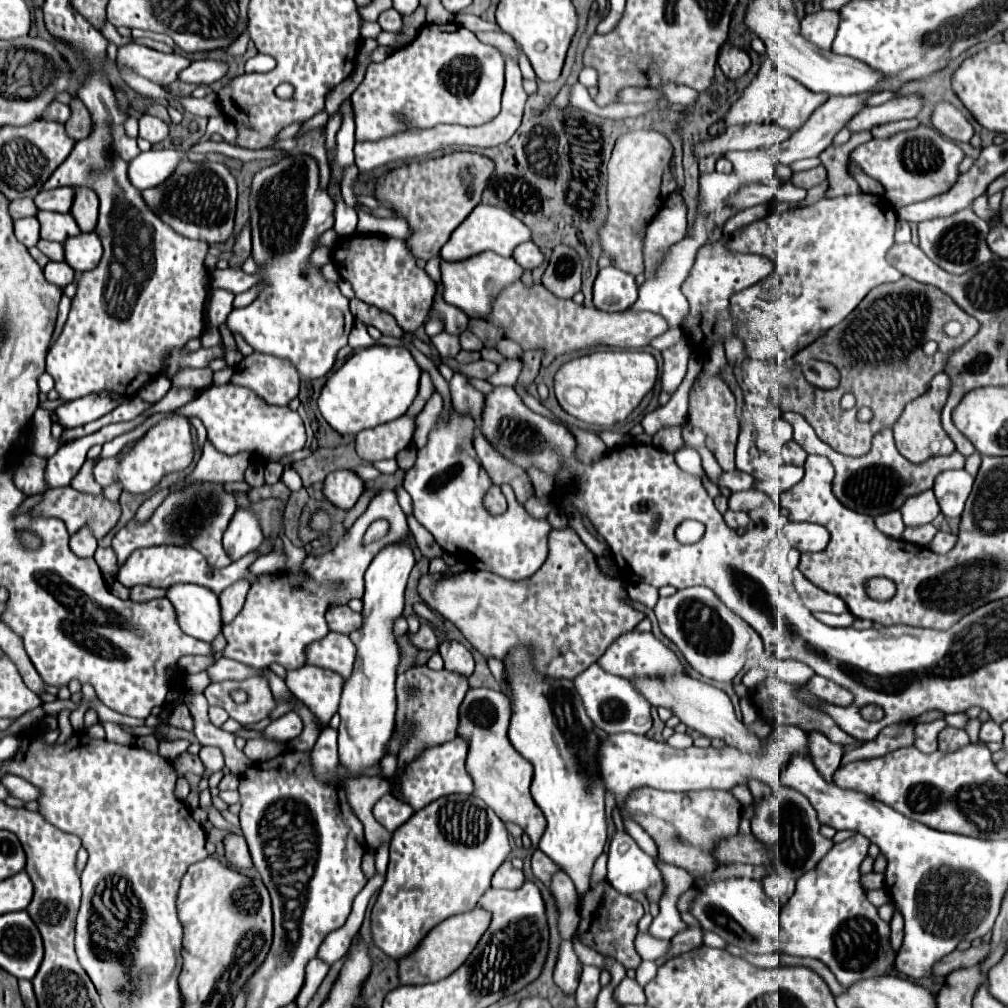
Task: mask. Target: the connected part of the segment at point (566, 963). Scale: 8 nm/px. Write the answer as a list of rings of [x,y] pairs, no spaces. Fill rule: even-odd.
[[[561,941],[559,945],[559,957],[557,957],[557,965],[555,965],[555,983],[569,995],[575,993],[577,985],[579,985],[579,977],[583,971],[583,963],[579,961],[579,957],[575,955],[573,943],[571,941]]]

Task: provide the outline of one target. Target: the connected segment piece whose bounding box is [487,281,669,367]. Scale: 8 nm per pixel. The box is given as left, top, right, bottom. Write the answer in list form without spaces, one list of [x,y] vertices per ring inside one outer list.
[[[521,281],[509,285],[497,295],[487,321],[501,325],[507,331],[507,337],[517,341],[523,349],[545,349],[543,367],[547,367],[557,355],[599,343],[621,349],[641,349],[669,329],[665,317],[655,313],[605,313],[599,309],[589,309],[585,305],[575,305],[571,299],[559,299],[541,283],[525,287]]]

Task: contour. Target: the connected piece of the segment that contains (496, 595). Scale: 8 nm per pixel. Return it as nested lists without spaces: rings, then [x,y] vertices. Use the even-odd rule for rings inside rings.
[[[551,529],[549,531],[549,555],[547,555],[547,561],[541,565],[541,569],[531,575],[529,579],[521,579],[521,581],[511,581],[511,579],[503,579],[499,575],[493,575],[489,571],[463,571],[463,573],[427,573],[419,579],[419,585],[417,585],[417,591],[421,595],[421,599],[435,611],[439,611],[445,619],[449,619],[463,635],[465,639],[483,655],[483,657],[497,657],[499,661],[503,661],[503,657],[507,655],[507,651],[513,647],[513,645],[519,645],[519,643],[525,643],[529,647],[533,647],[533,655],[535,655],[535,665],[537,669],[545,675],[545,677],[567,677],[567,679],[573,679],[577,677],[585,667],[589,667],[591,663],[595,663],[603,653],[605,649],[625,631],[633,629],[641,619],[645,619],[645,613],[637,611],[629,601],[629,595],[625,591],[625,583],[621,579],[615,579],[615,577],[609,577],[605,575],[599,565],[597,565],[597,557],[583,545],[583,541],[579,539],[579,535],[573,531],[573,529]]]

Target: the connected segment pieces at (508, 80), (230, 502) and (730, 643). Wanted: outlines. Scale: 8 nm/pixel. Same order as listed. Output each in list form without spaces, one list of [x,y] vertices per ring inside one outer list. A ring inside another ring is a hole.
[[[504,56],[507,59],[505,65],[505,91],[503,91],[503,105],[501,105],[501,113],[487,125],[481,127],[463,127],[463,125],[435,125],[431,129],[409,129],[409,131],[401,131],[397,135],[391,137],[383,137],[379,141],[357,141],[354,146],[355,164],[360,173],[373,171],[377,167],[383,167],[387,163],[393,161],[405,161],[405,159],[419,159],[425,155],[431,155],[435,151],[443,151],[443,149],[473,149],[473,147],[497,147],[505,141],[509,141],[513,137],[513,133],[519,129],[521,125],[521,117],[523,117],[523,107],[525,101],[529,99],[529,95],[523,89],[523,77],[521,71],[517,67],[517,63],[513,59]]]
[[[191,483],[183,489],[171,491],[163,503],[153,511],[153,515],[147,521],[131,519],[125,527],[121,527],[113,537],[113,551],[117,555],[117,565],[121,567],[129,555],[139,547],[155,547],[155,545],[191,545],[213,567],[227,567],[233,563],[233,559],[223,549],[223,533],[237,509],[235,495],[231,491],[225,491],[221,483]]]
[[[689,587],[671,597],[661,597],[655,605],[655,615],[663,635],[681,649],[687,663],[703,677],[731,681],[743,669],[747,659],[763,653],[763,641],[757,631],[725,607],[709,587]]]

